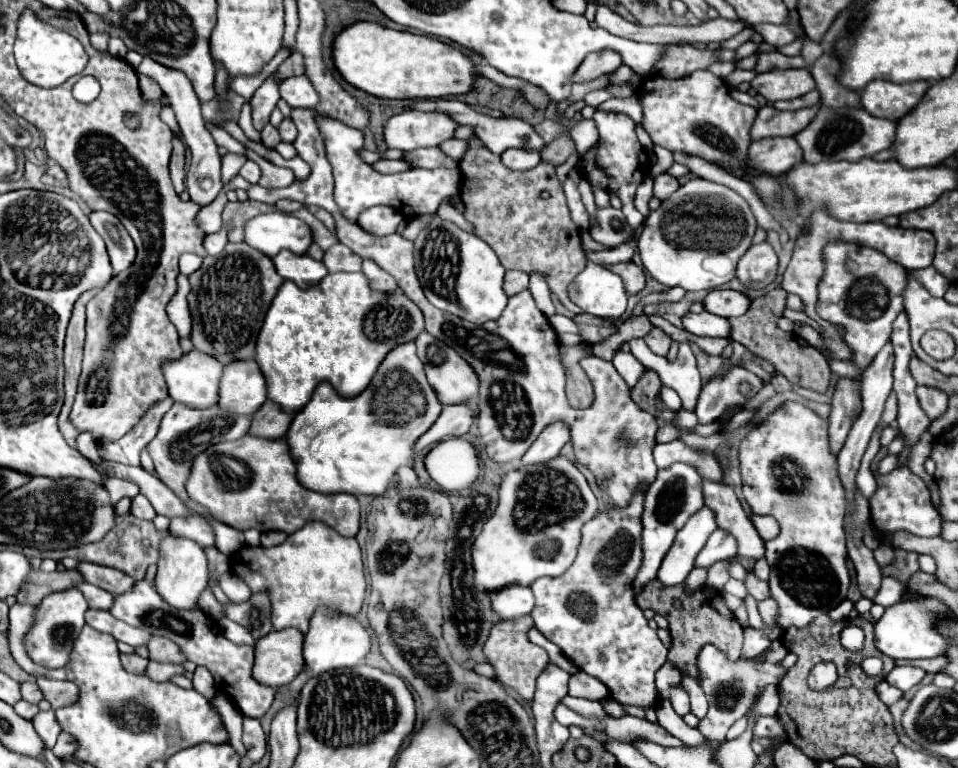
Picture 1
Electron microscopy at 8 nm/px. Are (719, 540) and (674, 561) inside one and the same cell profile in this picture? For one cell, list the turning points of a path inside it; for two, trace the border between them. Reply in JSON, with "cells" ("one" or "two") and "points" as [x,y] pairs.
{"cells":"two","points":[[695,566],[698,553],[702,552],[708,537],[718,528]]}

